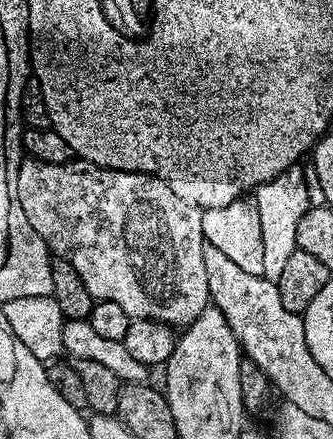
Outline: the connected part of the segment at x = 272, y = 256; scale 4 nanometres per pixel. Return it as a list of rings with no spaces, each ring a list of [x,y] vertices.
[[[297,164],[287,168],[279,177],[272,178],[257,187],[253,200],[259,209],[259,221],[262,222],[263,236],[263,275],[265,279],[277,283],[287,258],[298,250],[297,237],[299,221],[302,220],[311,207],[309,189],[304,178],[304,168]]]

